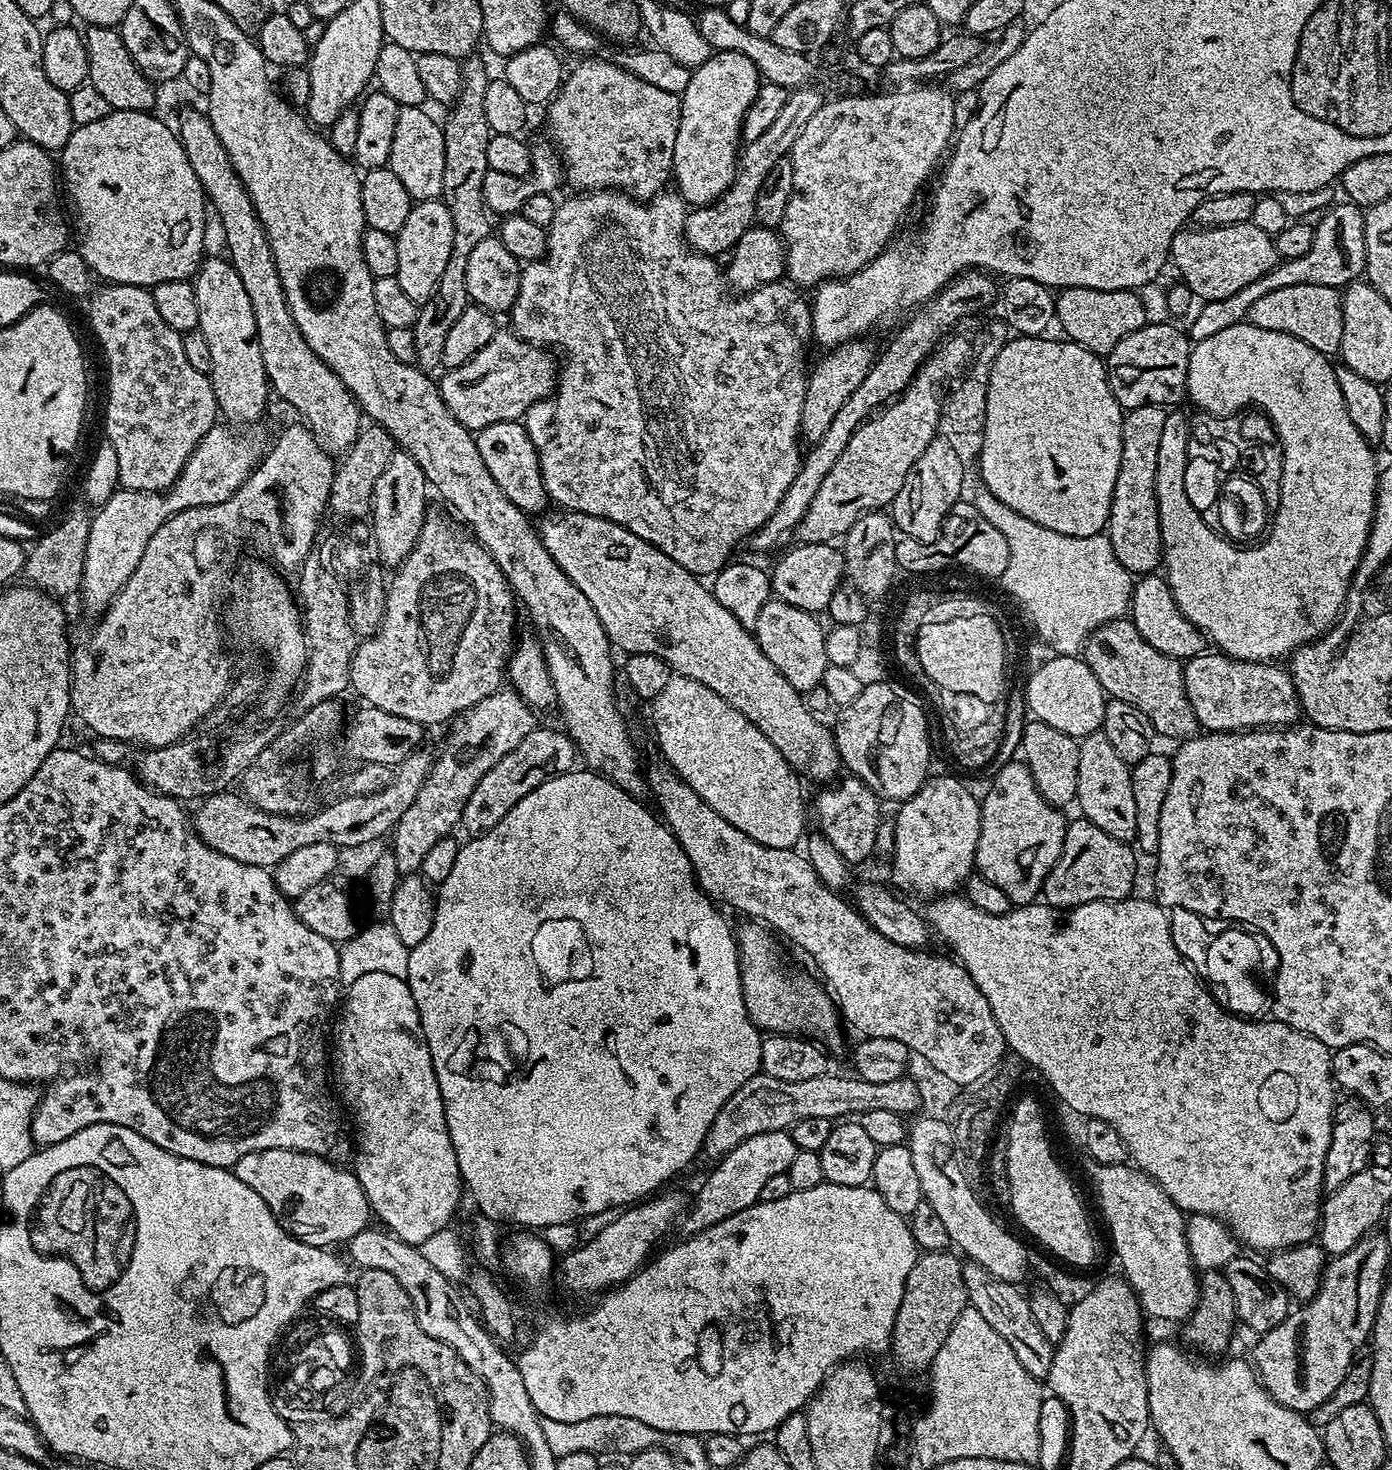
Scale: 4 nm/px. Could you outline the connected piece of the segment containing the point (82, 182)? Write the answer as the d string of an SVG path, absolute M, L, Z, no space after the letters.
M114 110L98 122L75 125L66 146L58 153L58 168L76 211L74 236L80 239L78 251L101 281L151 289L153 284L195 277L206 256L204 188L198 182L198 174L194 174L194 166L190 166L190 158L186 158L179 135L173 129L171 132L156 114Z

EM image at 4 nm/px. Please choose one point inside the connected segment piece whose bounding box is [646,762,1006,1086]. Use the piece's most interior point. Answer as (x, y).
(884, 990)

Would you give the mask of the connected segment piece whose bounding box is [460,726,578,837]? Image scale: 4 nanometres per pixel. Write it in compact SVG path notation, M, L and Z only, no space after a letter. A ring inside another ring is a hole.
M537 726L533 732L526 734L526 738L522 738L522 742L518 742L518 746L514 746L514 750L510 750L510 754L506 754L506 758L502 758L502 762L482 774L482 782L474 786L474 794L466 798L466 810L462 810L460 819L462 828L468 831L469 837L494 830L494 826L498 826L498 822L502 822L502 818L506 818L506 814L510 814L510 810L514 810L514 806L530 794L530 790L542 786L542 782L552 776L573 771L577 764L576 746L567 732Z

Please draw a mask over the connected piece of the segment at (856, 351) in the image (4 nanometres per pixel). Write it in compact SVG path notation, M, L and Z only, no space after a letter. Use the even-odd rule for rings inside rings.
M868 338L848 340L835 348L825 351L816 369L811 369L808 376L808 389L804 392L804 401L800 411L800 434L809 445L817 444L826 430L830 430L830 422L838 415L838 410L858 386L862 386L862 378L872 369L878 355L877 349L872 349Z

